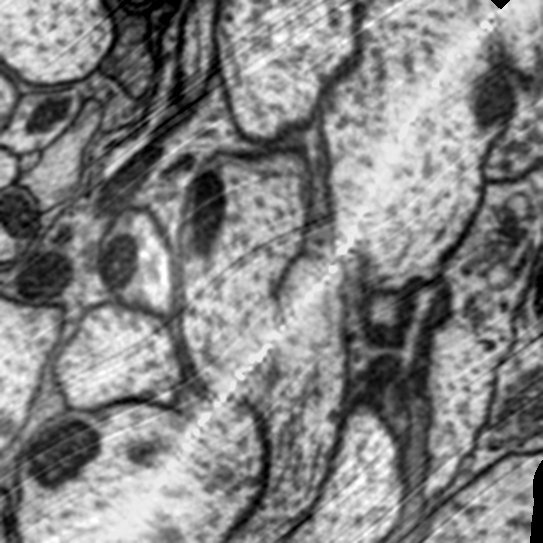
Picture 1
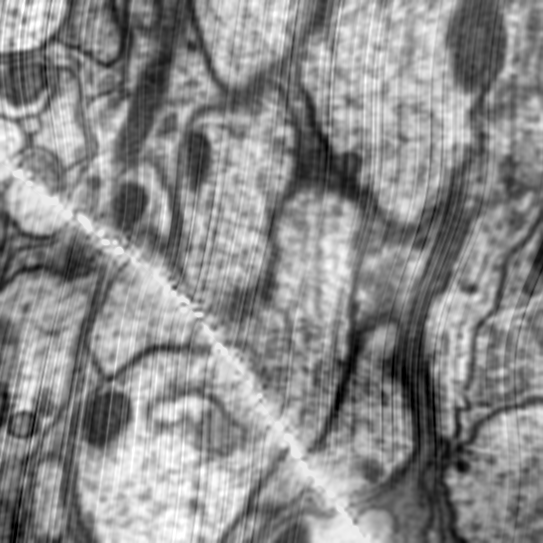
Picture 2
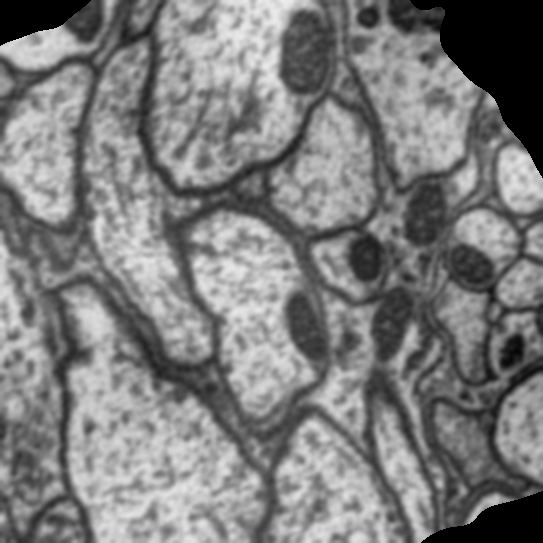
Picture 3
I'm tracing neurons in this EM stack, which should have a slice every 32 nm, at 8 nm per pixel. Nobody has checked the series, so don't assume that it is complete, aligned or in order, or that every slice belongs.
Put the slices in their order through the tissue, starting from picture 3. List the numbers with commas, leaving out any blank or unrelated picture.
3, 1, 2

